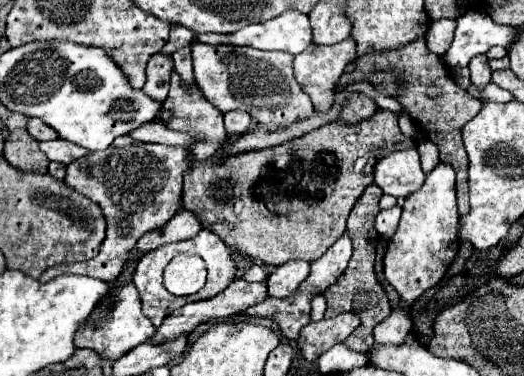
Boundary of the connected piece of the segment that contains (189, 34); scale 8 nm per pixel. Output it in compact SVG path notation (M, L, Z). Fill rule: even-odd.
M175 25L175 27L171 27L171 37L165 43L165 47L161 49L161 53L173 55L179 47L187 47L191 41L195 41L195 33L193 31L187 31L187 27Z

